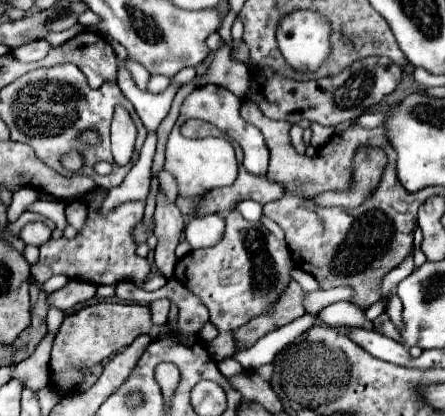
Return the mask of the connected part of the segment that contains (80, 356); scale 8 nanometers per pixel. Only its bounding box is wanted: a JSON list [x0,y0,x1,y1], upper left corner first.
[50,303,168,397]

